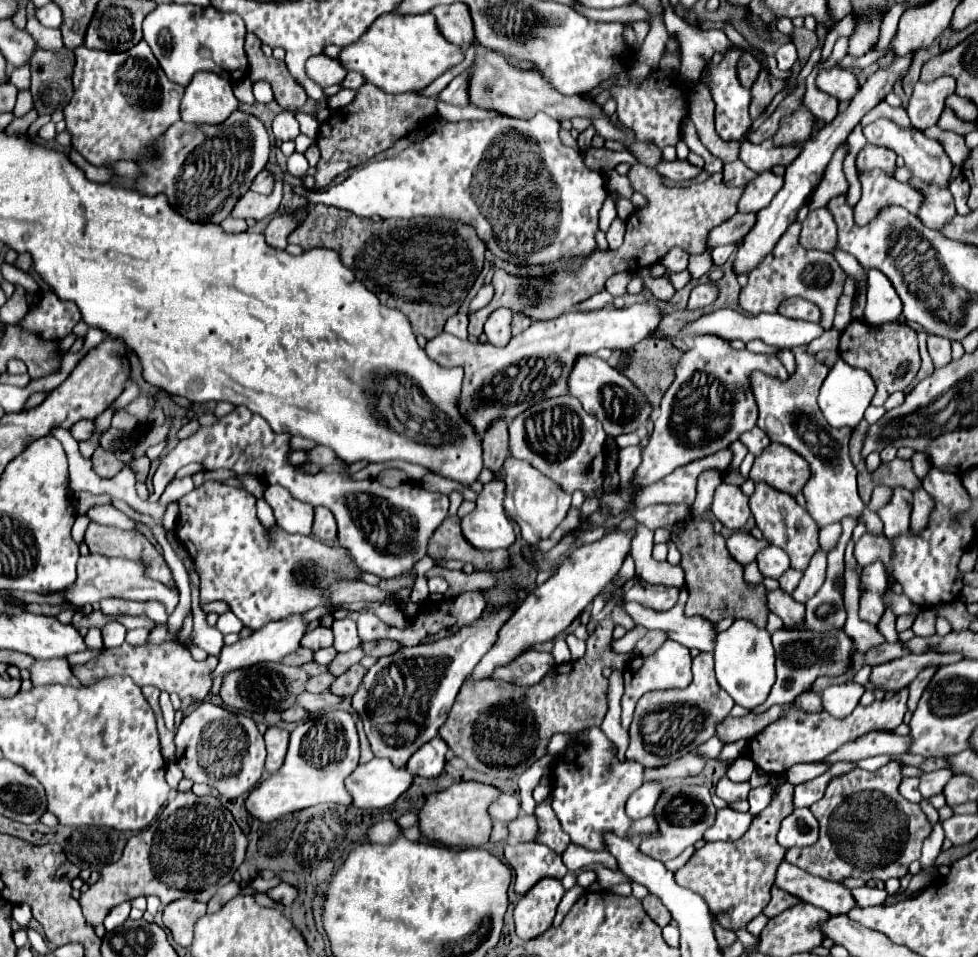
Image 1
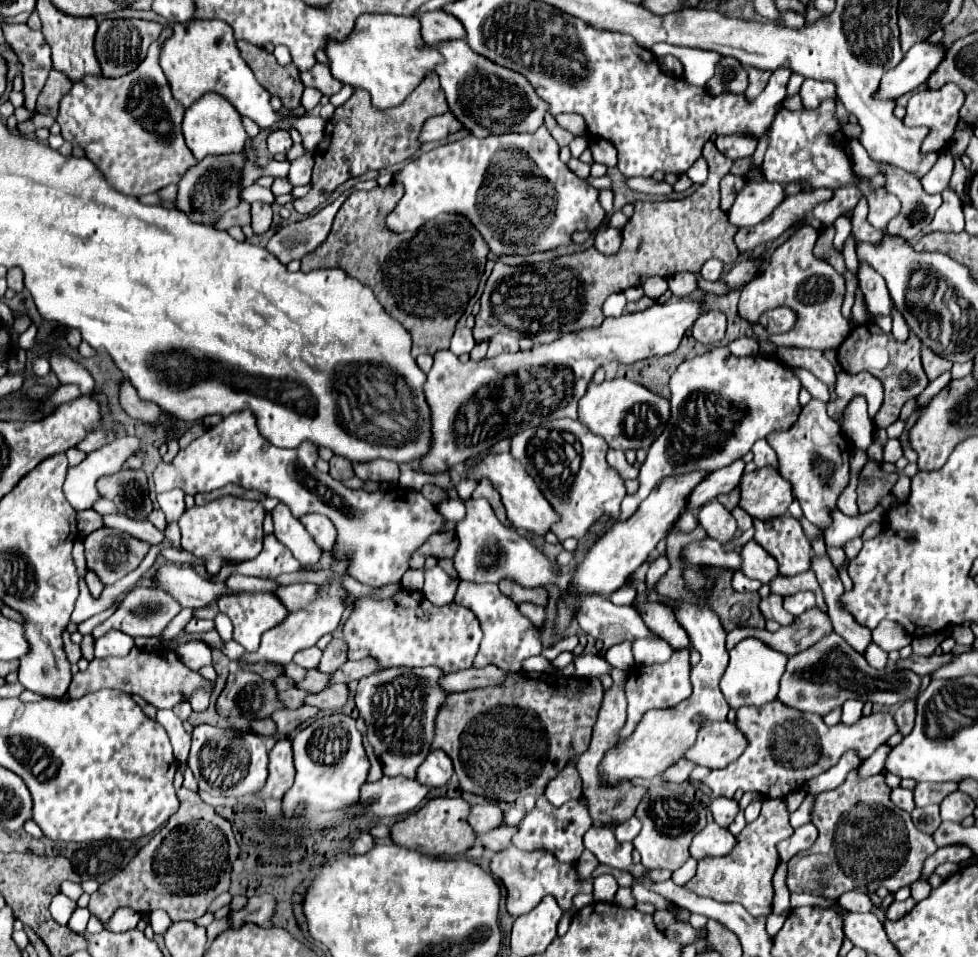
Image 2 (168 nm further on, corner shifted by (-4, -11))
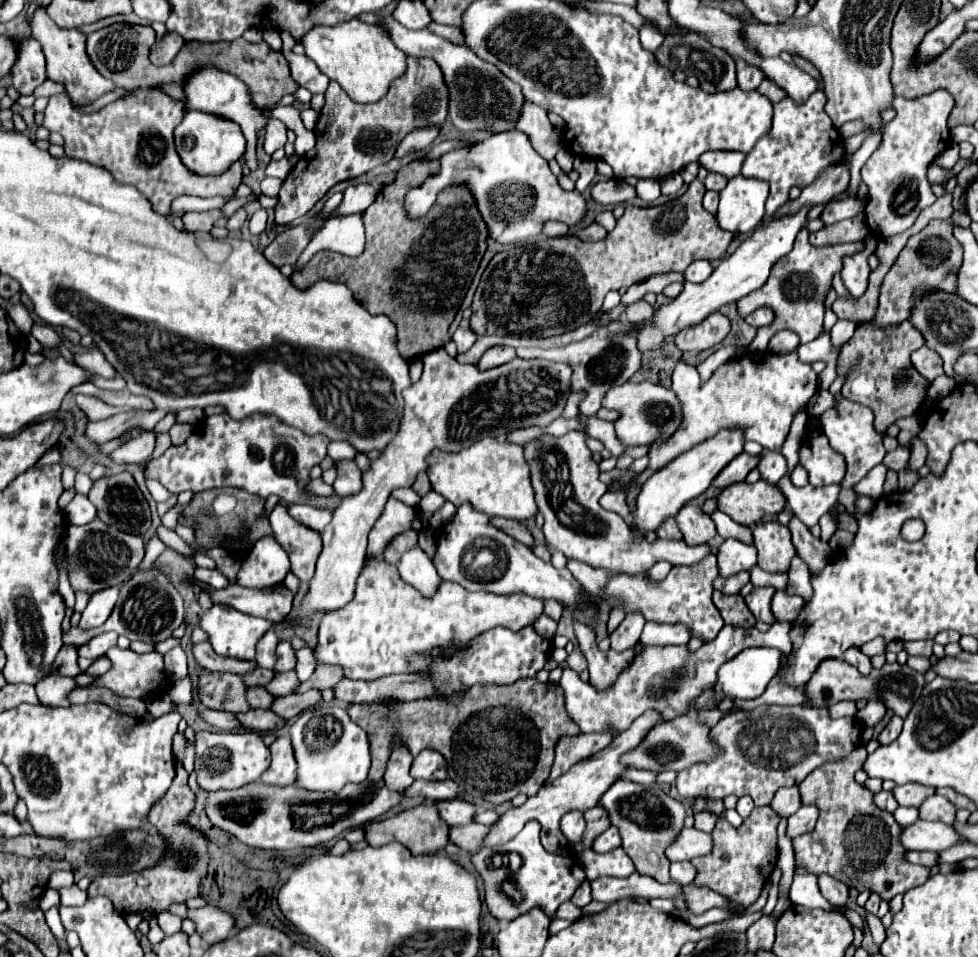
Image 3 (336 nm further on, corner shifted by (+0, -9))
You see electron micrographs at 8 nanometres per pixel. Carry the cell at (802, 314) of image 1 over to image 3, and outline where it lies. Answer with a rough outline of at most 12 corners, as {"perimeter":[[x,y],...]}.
{"perimeter":[[759,308],[745,318],[751,322],[773,322],[771,308]]}

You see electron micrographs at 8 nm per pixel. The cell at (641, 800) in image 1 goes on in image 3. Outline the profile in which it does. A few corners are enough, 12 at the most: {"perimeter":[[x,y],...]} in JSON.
{"perimeter":[[607,828],[593,842],[599,854],[621,846],[617,828]]}

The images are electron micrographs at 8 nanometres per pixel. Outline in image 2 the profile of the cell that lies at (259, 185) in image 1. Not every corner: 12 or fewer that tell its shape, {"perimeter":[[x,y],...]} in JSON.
{"perimeter":[[251,204],[253,230],[263,234],[271,228],[271,204]]}

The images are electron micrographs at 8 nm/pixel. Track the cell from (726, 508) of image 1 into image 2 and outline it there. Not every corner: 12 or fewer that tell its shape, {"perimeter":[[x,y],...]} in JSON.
{"perimeter":[[717,500],[699,510],[697,520],[721,544],[737,532],[731,510]]}

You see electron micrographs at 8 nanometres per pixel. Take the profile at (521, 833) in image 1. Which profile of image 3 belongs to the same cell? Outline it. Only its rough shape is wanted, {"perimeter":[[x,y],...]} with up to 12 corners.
{"perimeter":[[489,826],[449,828],[449,840],[461,850],[477,852]]}

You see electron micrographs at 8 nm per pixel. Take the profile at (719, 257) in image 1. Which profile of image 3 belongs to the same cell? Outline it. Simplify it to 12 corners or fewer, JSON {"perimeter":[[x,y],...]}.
{"perimeter":[[697,260],[683,272],[685,282],[703,282],[713,268]]}

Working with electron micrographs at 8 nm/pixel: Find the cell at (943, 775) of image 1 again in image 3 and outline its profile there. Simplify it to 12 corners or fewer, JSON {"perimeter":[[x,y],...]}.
{"perimeter":[[923,784],[895,786],[891,792],[899,806],[919,806],[935,794]]}

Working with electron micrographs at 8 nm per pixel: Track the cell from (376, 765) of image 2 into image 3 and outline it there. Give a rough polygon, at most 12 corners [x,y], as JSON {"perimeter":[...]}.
{"perimeter":[[473,686],[453,700],[353,704],[369,780],[393,736],[445,756],[473,800],[533,796],[579,734],[561,686]]}

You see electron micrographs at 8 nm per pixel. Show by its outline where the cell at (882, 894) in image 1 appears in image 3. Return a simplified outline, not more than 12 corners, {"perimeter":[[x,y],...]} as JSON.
{"perimeter":[[819,876],[819,890],[831,904],[845,906],[847,884]]}

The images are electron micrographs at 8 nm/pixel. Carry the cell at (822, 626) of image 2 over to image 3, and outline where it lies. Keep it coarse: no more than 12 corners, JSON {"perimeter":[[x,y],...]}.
{"perimeter":[[789,622],[723,626],[715,640],[645,646],[607,690],[563,676],[581,732],[623,732],[667,722],[717,688],[751,646],[791,652]]}

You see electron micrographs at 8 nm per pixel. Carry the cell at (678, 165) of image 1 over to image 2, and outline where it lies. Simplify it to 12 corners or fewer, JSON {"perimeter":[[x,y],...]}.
{"perimeter":[[629,178],[629,188],[671,194],[673,186],[655,178]]}

